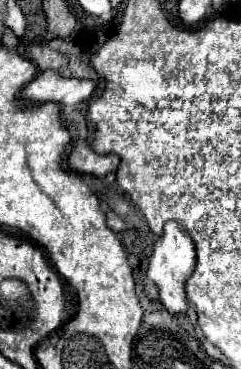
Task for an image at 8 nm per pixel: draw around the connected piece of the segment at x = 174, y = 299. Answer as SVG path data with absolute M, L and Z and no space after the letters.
M167 221L163 235L155 243L153 257L151 257L149 269L147 269L147 277L159 287L161 303L175 317L187 313L187 309L189 309L187 297L185 297L185 281L187 281L187 277L191 277L193 269L195 269L195 247L193 247L191 237L185 231L181 231L181 227L175 221Z

